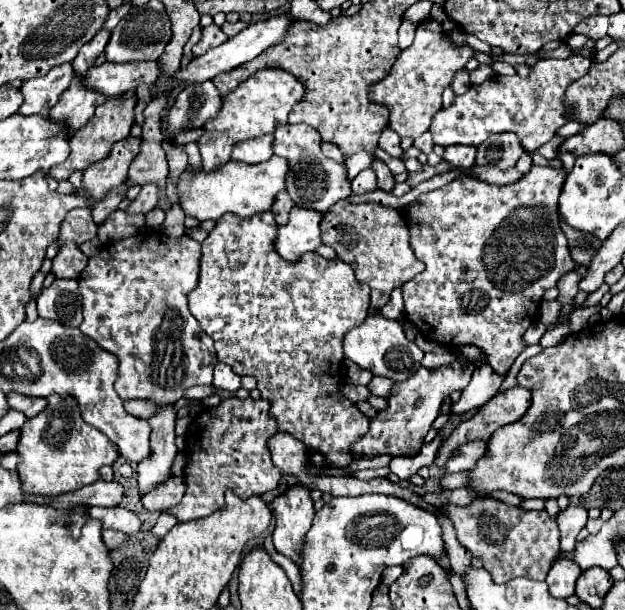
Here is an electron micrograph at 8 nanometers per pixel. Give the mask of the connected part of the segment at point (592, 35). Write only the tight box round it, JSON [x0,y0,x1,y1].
[574,16,608,40]

